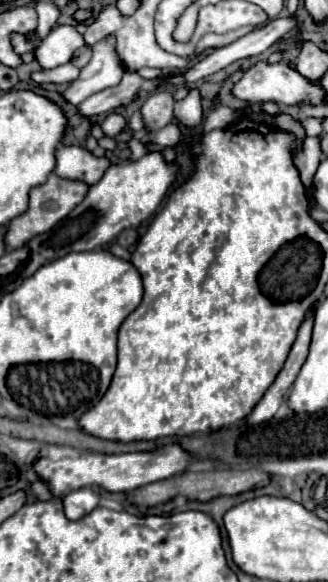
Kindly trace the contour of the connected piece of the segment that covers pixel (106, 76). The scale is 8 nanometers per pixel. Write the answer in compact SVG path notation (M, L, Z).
M107 38L93 46L93 56L89 64L81 68L79 78L69 84L69 88L63 92L63 98L73 106L77 106L91 94L117 86L123 74L125 70L119 64L119 58L115 54L115 42L113 38Z

